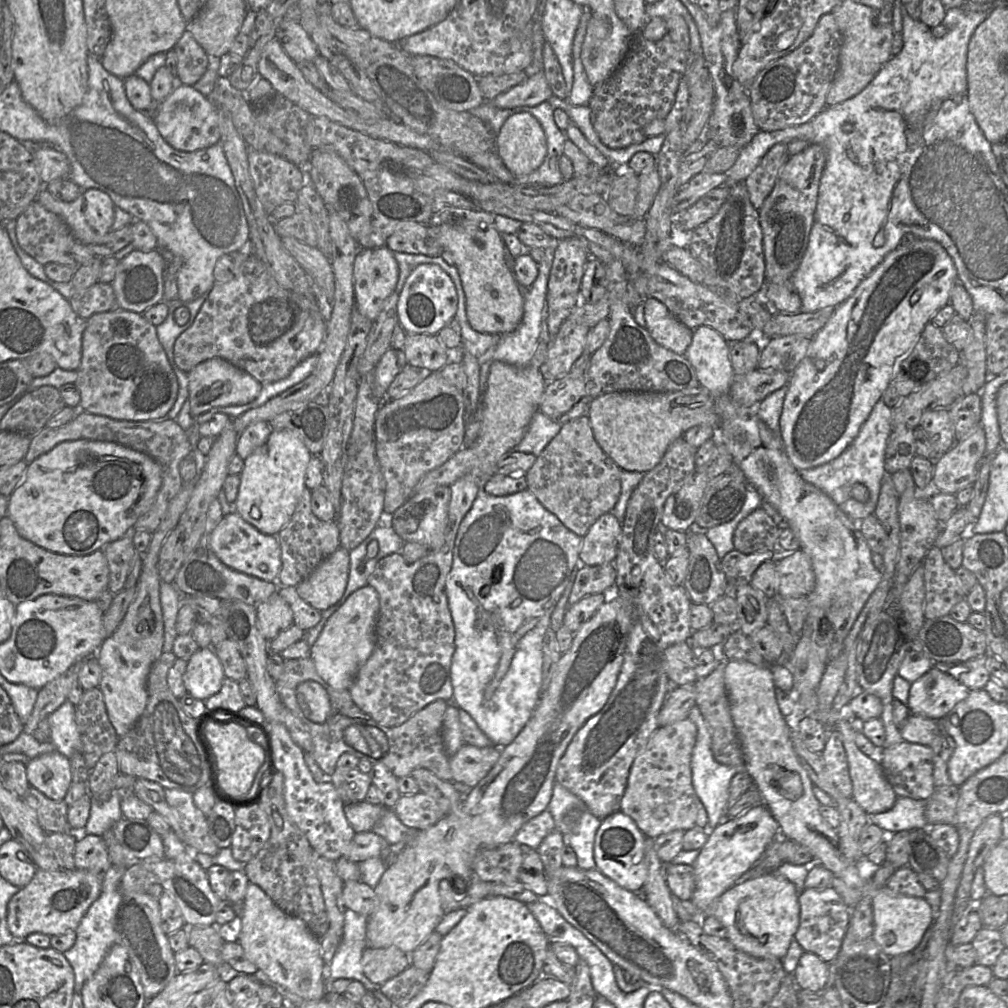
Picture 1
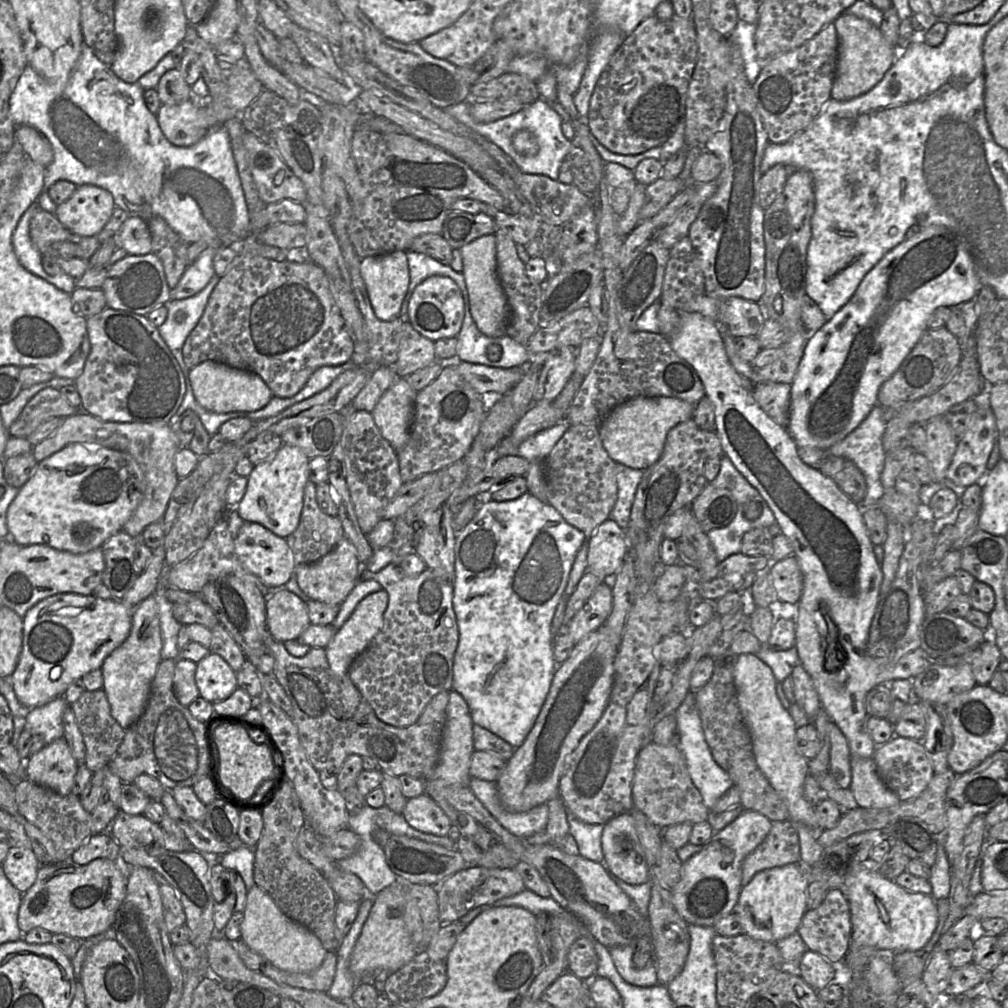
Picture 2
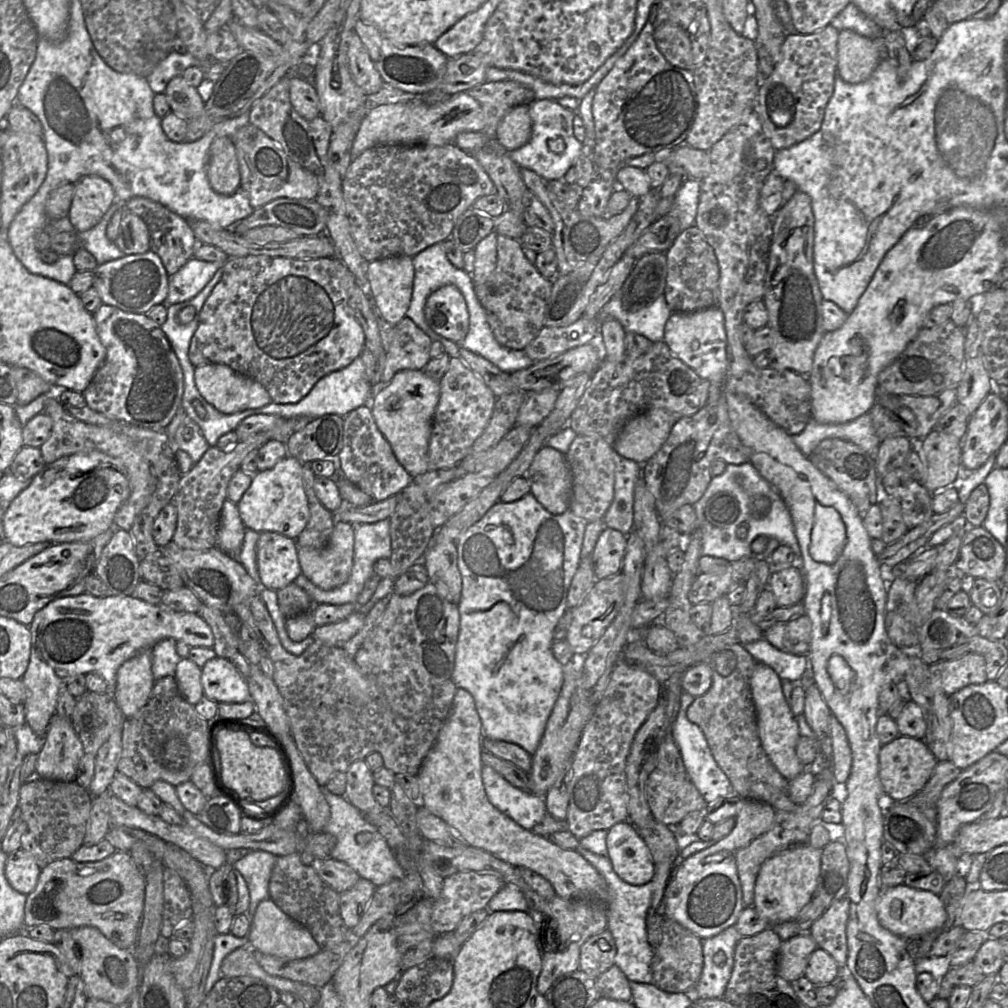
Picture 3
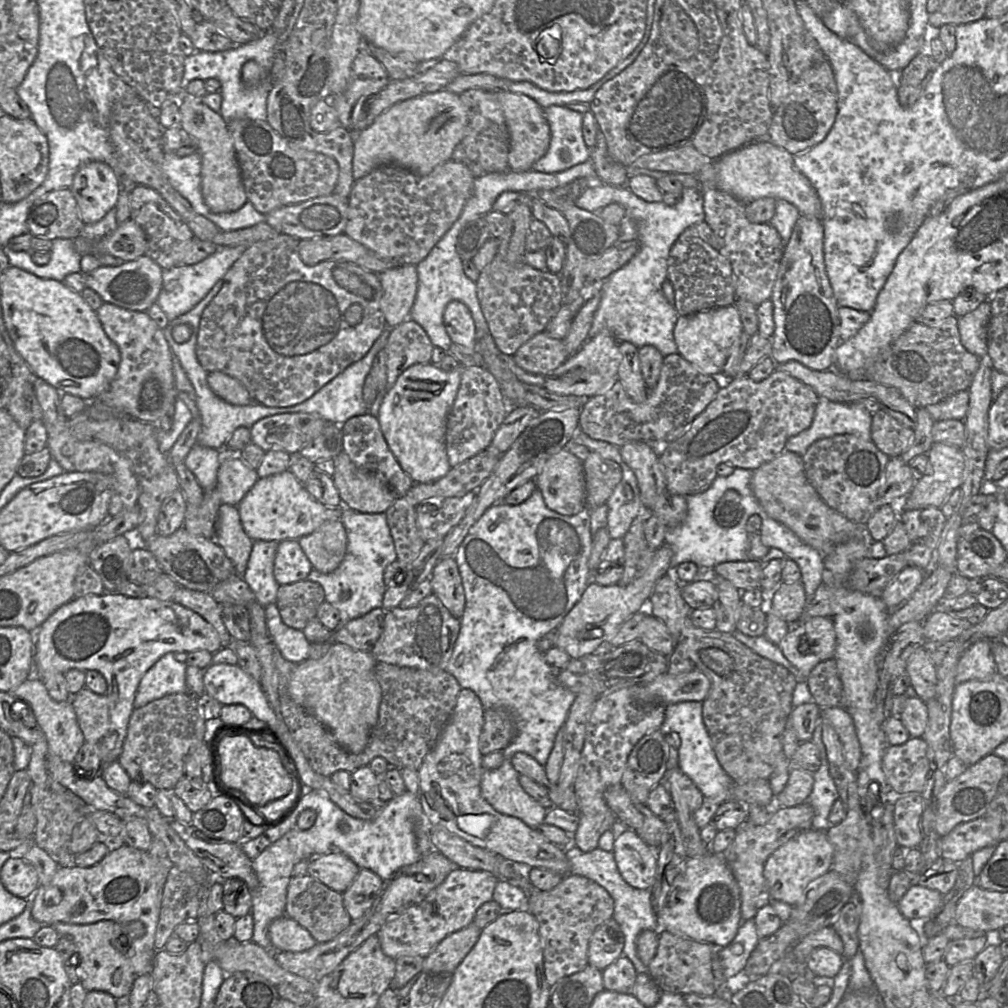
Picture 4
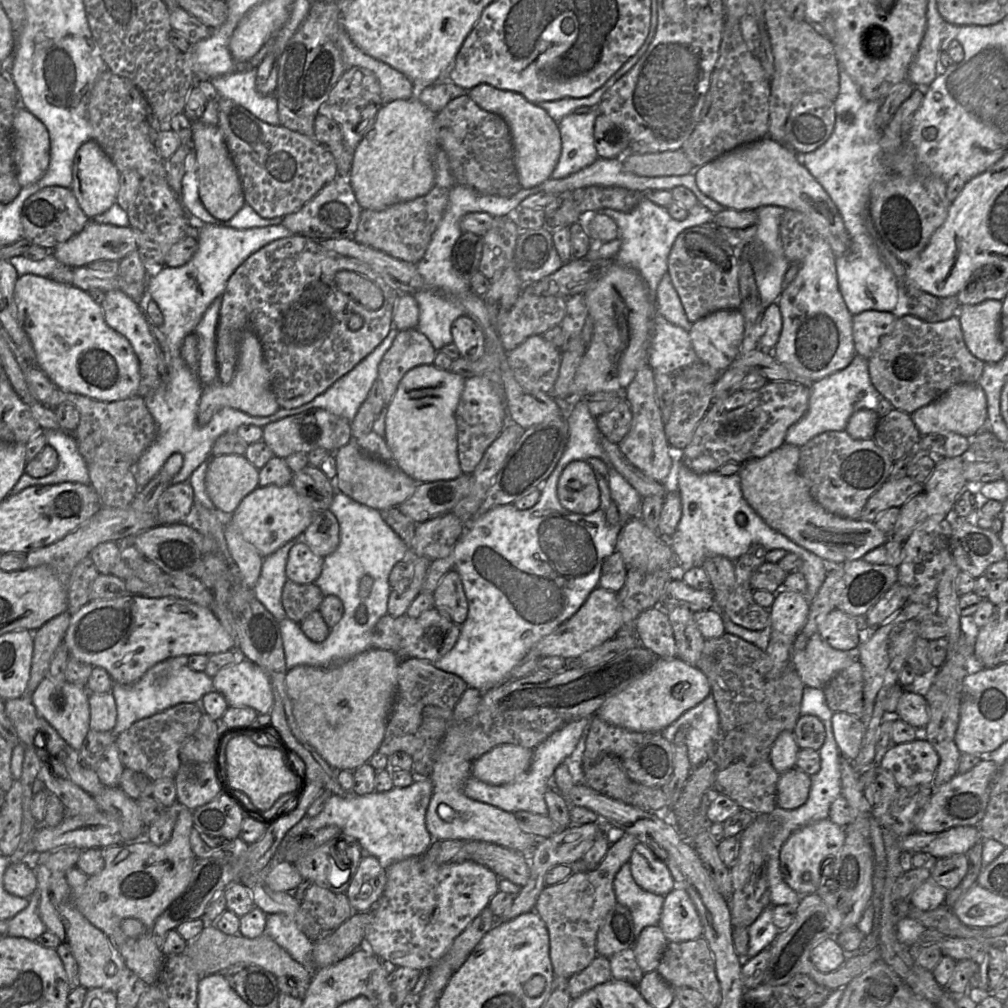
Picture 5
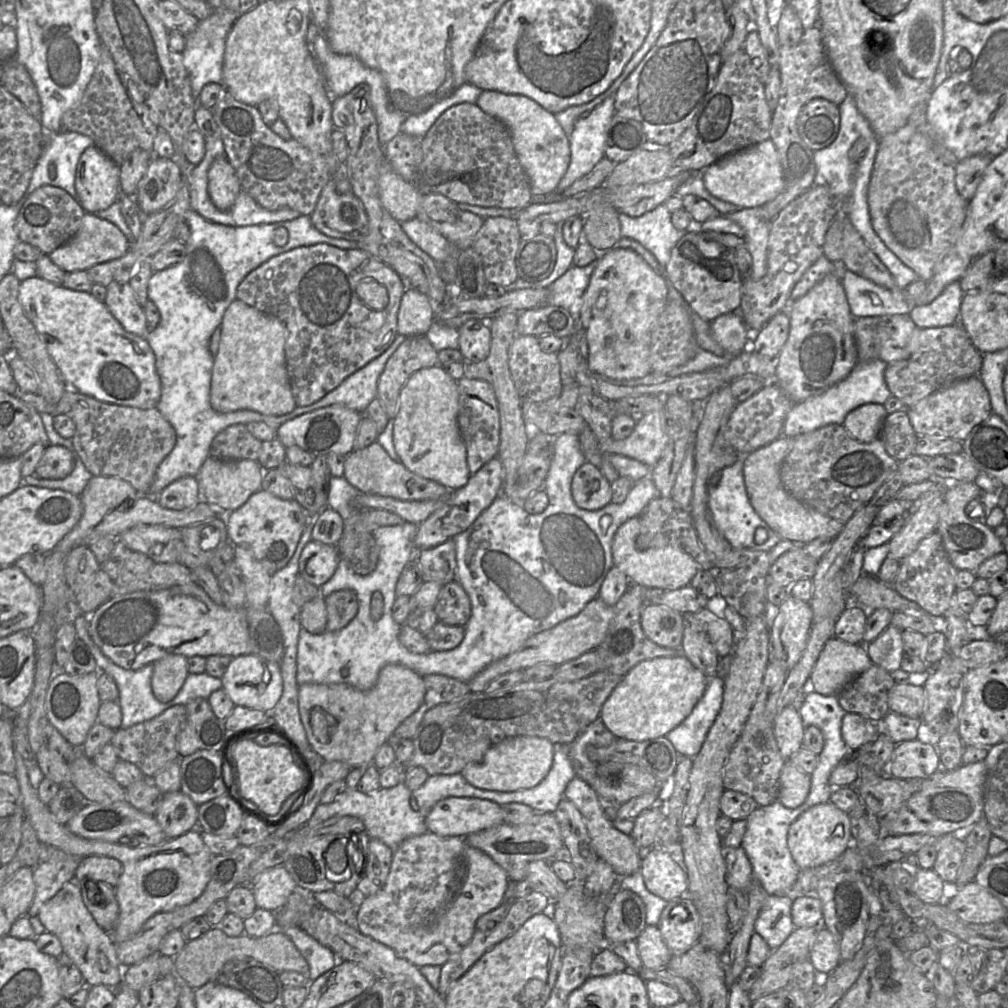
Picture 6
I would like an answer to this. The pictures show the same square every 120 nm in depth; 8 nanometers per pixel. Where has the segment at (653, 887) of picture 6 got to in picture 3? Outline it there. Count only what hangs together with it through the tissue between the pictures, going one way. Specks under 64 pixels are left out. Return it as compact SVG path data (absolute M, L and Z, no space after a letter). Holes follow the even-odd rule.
M627 820L607 831L607 857L621 879L631 885L644 885L655 874L651 853L638 830Z

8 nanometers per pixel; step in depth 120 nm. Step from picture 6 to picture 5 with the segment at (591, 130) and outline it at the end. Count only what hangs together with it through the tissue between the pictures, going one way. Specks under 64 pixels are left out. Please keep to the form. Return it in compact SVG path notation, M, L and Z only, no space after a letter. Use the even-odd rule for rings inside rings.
M599 109L586 114L571 113L558 122L561 154L552 178L567 177L591 165L599 157L594 145L594 124L599 114Z

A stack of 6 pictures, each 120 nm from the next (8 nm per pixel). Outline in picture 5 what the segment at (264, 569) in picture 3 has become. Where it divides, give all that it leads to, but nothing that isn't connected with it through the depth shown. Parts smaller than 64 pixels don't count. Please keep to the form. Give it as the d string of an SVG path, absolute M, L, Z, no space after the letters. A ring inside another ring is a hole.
M304 542L296 543L289 551L286 577L297 584L311 584L322 572L324 558L311 551Z

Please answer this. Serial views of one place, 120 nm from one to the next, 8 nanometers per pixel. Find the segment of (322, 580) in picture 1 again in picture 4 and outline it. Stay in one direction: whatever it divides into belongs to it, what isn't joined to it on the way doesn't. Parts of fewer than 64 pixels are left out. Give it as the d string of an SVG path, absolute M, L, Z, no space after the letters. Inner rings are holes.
M340 520L326 521L298 541L313 569L324 574L337 569L346 554L347 533Z

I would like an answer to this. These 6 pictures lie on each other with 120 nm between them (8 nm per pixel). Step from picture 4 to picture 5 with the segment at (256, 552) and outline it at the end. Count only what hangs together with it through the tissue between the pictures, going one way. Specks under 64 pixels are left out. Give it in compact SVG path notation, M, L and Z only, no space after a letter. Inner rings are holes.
M304 533L264 557L259 579L253 588L257 599L278 622L287 618L282 604L282 591L288 580L285 569L289 551L296 543L303 541Z

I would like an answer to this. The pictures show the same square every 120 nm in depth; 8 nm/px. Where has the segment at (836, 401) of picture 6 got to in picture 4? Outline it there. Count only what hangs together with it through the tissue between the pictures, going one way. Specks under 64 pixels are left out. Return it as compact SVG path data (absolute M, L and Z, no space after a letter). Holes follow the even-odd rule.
M821 397L810 427L787 439L785 450L802 456L816 441L841 434L871 440L871 424L872 414L860 401L834 402Z

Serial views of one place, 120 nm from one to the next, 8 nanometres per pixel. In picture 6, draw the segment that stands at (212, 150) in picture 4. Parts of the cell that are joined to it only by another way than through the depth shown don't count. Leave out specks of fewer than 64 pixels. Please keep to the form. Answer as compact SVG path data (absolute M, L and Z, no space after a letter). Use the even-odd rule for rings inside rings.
M226 156L216 158L208 170L208 193L213 204L219 210L228 210L240 192L240 180Z

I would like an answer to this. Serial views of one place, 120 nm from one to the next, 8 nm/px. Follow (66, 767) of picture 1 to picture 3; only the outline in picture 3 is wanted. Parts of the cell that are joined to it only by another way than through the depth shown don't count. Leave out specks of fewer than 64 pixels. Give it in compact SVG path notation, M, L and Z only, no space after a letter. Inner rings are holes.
M55 713L44 737L44 746L38 753L35 773L42 779L75 782L84 753L72 721Z

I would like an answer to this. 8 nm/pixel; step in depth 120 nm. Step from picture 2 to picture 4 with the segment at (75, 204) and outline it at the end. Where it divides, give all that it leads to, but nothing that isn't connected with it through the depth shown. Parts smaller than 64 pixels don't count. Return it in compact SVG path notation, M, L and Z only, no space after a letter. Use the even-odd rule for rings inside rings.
M100 161L83 164L74 176L71 190L85 224L100 221L115 208L121 179L111 166Z

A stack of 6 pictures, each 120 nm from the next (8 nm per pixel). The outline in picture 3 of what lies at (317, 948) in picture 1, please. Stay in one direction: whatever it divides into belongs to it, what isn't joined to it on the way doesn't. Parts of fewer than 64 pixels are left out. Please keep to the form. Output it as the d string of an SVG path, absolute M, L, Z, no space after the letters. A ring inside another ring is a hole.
M271 899L258 904L246 936L253 949L287 960L307 958L322 950L309 930L285 914Z

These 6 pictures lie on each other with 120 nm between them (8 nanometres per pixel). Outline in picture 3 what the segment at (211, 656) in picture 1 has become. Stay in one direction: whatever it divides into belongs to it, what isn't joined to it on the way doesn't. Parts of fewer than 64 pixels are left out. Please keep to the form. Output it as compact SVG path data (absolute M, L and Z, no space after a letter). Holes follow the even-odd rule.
M214 657L201 667L204 695L216 703L243 703L252 700L249 685L234 664Z

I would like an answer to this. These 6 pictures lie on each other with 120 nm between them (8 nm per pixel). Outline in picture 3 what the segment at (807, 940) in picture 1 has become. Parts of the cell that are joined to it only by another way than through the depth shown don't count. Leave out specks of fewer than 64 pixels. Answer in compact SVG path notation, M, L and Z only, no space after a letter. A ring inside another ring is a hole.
M844 897L831 904L808 931L818 948L829 953L840 967L846 966L847 963L849 914L850 901Z

